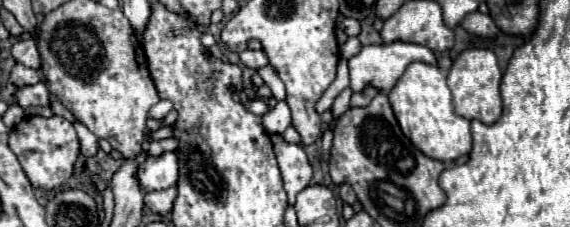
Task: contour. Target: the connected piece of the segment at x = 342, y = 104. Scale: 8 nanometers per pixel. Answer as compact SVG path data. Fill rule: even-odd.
M347 87L347 89L343 89L343 91L337 95L337 99L335 99L333 107L331 107L333 119L339 119L339 117L349 109L349 99L351 99L351 89Z

